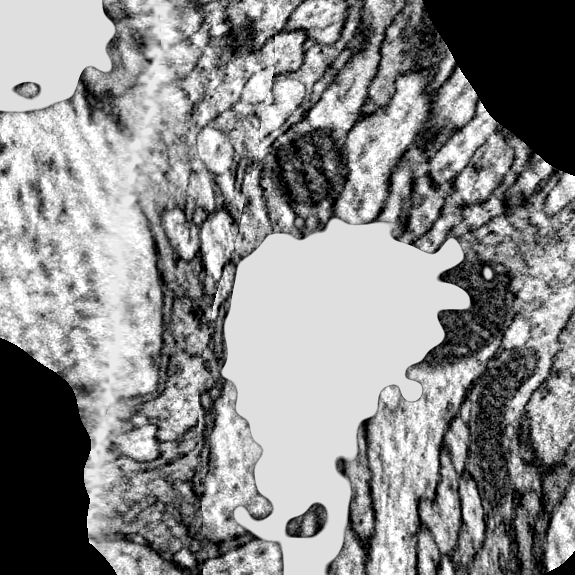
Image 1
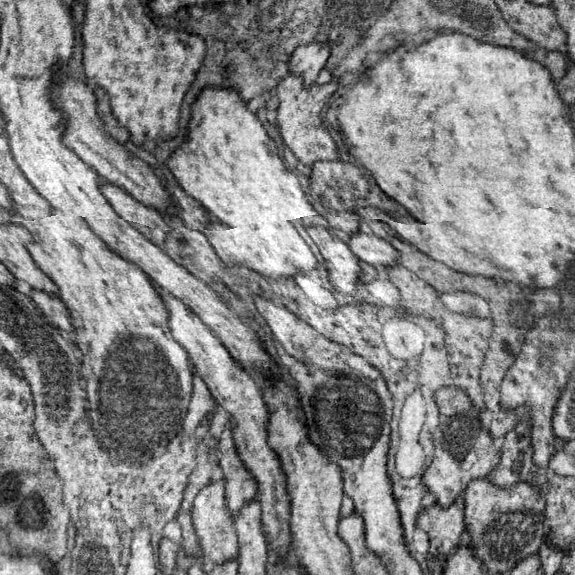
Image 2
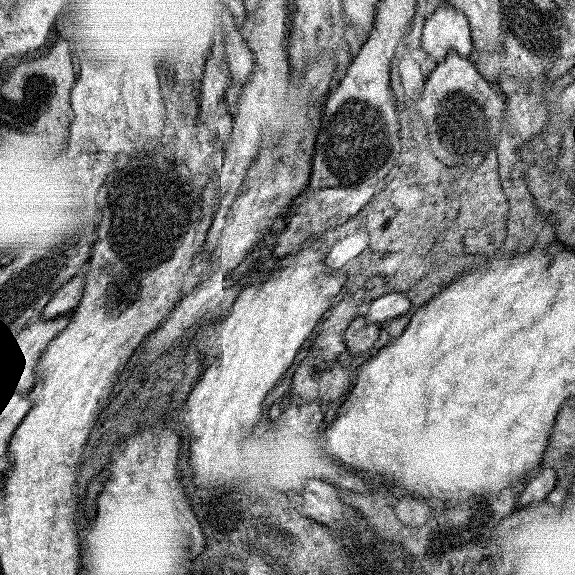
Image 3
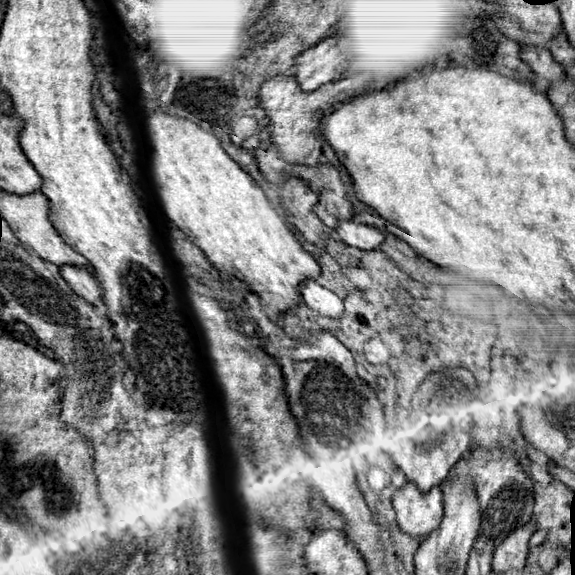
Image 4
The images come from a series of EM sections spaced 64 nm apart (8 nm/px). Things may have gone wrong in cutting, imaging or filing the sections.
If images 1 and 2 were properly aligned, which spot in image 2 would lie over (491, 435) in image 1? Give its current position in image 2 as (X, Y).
(35, 338)

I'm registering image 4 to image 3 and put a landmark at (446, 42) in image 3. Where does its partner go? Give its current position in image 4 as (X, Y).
(419, 503)

